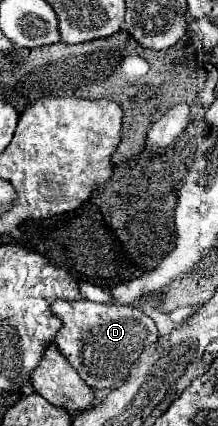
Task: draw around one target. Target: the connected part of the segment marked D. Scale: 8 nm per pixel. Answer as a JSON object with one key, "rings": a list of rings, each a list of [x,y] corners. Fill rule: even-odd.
{"rings":[[[55,301],[53,313],[63,321],[55,343],[69,365],[93,389],[121,387],[129,375],[131,363],[139,359],[145,347],[157,343],[157,327],[149,315],[135,307],[99,305],[93,301]]]}

